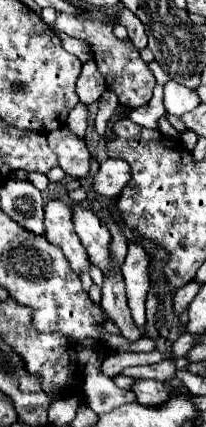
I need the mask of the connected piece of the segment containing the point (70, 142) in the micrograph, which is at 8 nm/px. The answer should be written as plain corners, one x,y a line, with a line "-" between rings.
66,126
48,136
48,146
58,156
58,166
72,178
84,178
90,172
90,152
84,138
72,134

